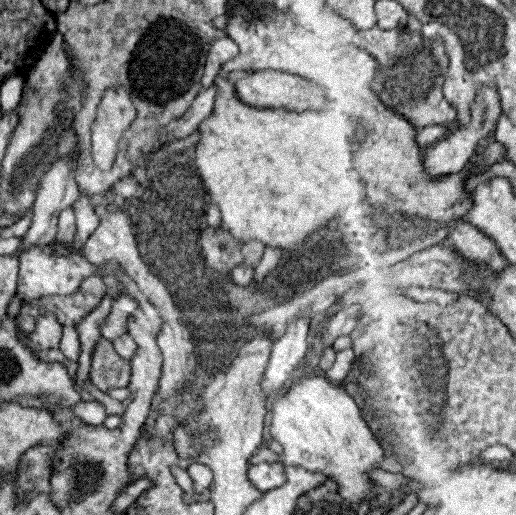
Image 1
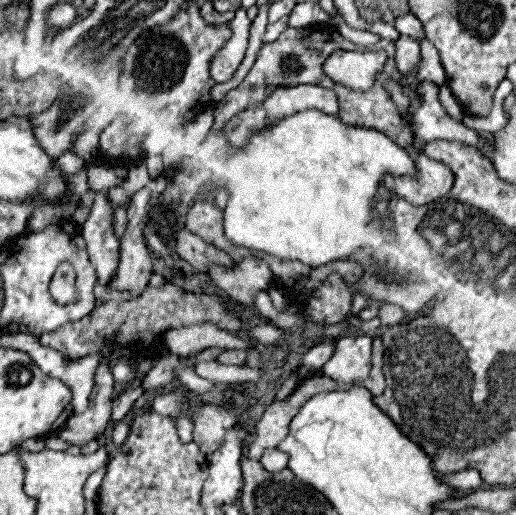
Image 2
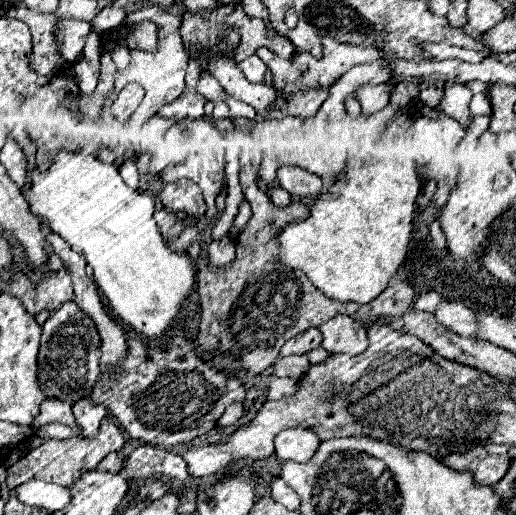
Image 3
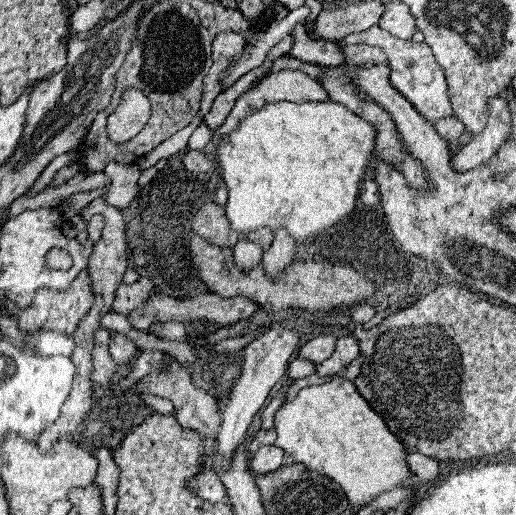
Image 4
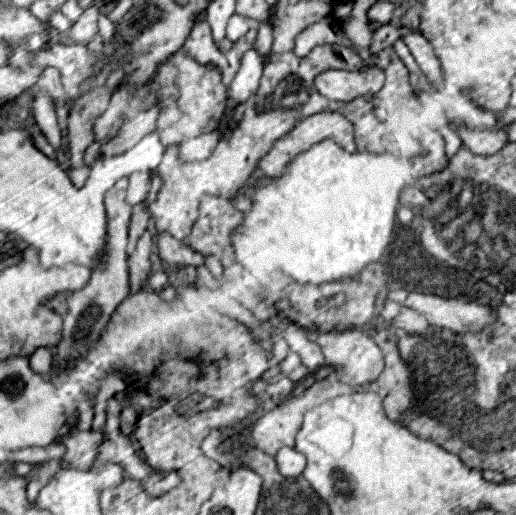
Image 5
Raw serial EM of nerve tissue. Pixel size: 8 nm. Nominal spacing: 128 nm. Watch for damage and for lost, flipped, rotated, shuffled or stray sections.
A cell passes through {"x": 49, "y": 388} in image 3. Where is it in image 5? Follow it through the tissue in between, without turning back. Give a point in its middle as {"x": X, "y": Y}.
{"x": 84, "y": 315}

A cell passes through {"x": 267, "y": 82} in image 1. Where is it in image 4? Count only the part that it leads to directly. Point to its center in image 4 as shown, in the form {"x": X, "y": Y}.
{"x": 291, "y": 86}

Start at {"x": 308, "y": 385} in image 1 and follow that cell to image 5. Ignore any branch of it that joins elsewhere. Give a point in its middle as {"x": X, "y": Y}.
{"x": 403, "y": 489}

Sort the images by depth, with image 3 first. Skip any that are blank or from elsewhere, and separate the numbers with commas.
3, 5, 2, 4, 1

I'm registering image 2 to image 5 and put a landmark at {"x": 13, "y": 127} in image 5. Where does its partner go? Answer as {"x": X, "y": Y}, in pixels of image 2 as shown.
{"x": 18, "y": 116}

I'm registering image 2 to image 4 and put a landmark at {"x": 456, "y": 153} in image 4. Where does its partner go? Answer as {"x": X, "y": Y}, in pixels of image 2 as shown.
{"x": 460, "y": 150}

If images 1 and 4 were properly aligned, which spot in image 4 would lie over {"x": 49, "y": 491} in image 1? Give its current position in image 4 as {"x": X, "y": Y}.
{"x": 45, "y": 506}

